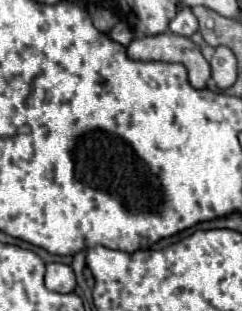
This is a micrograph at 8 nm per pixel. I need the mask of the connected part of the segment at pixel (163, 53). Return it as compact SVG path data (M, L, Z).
M173 33L137 37L127 47L127 55L137 61L167 61L183 63L189 71L189 83L195 89L205 89L211 79L211 67L199 47L189 39Z

